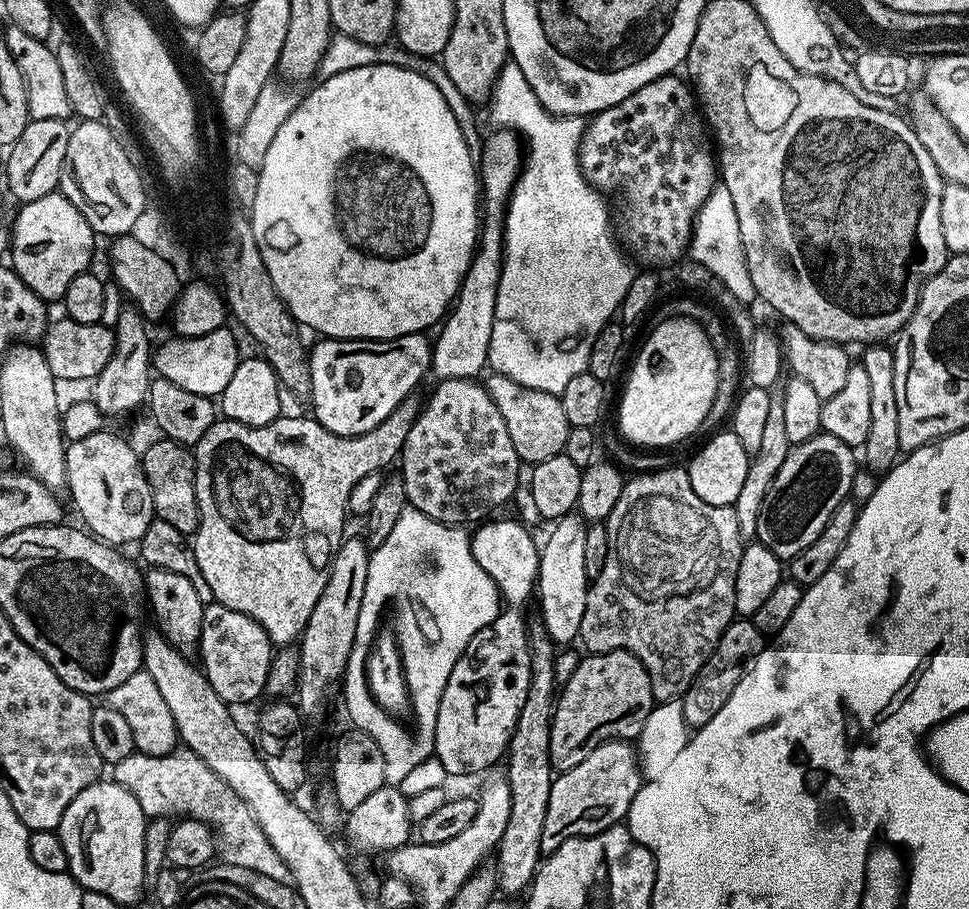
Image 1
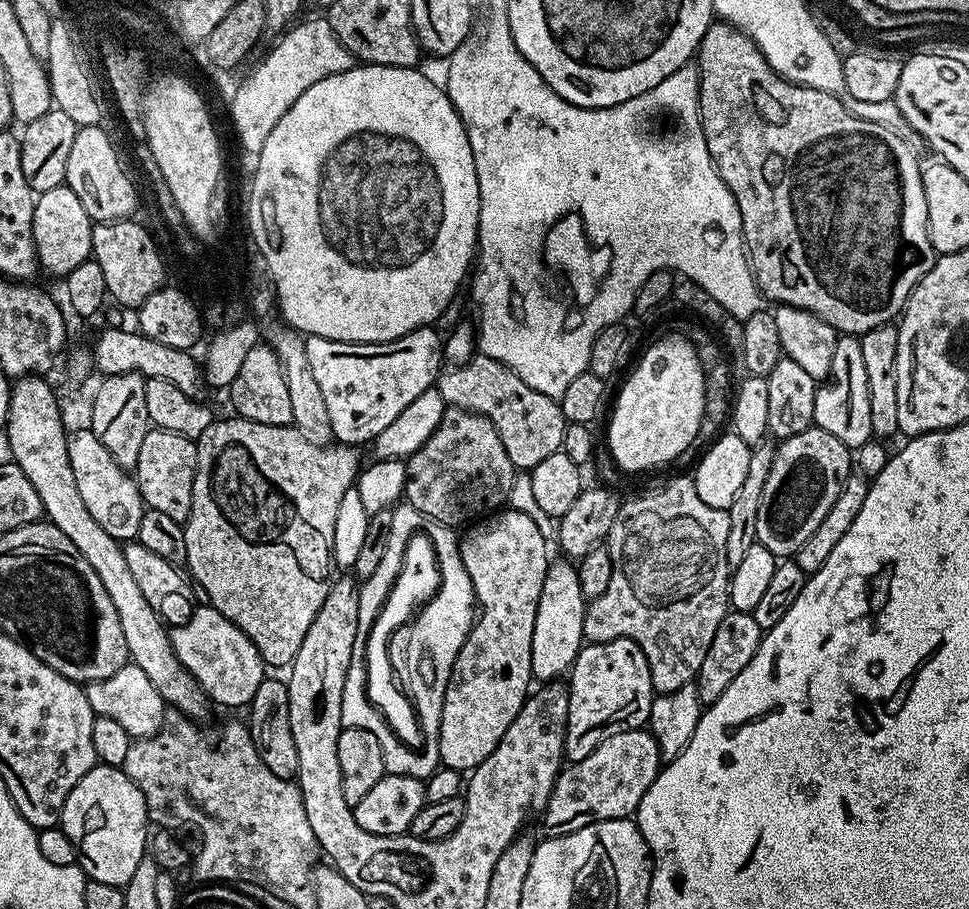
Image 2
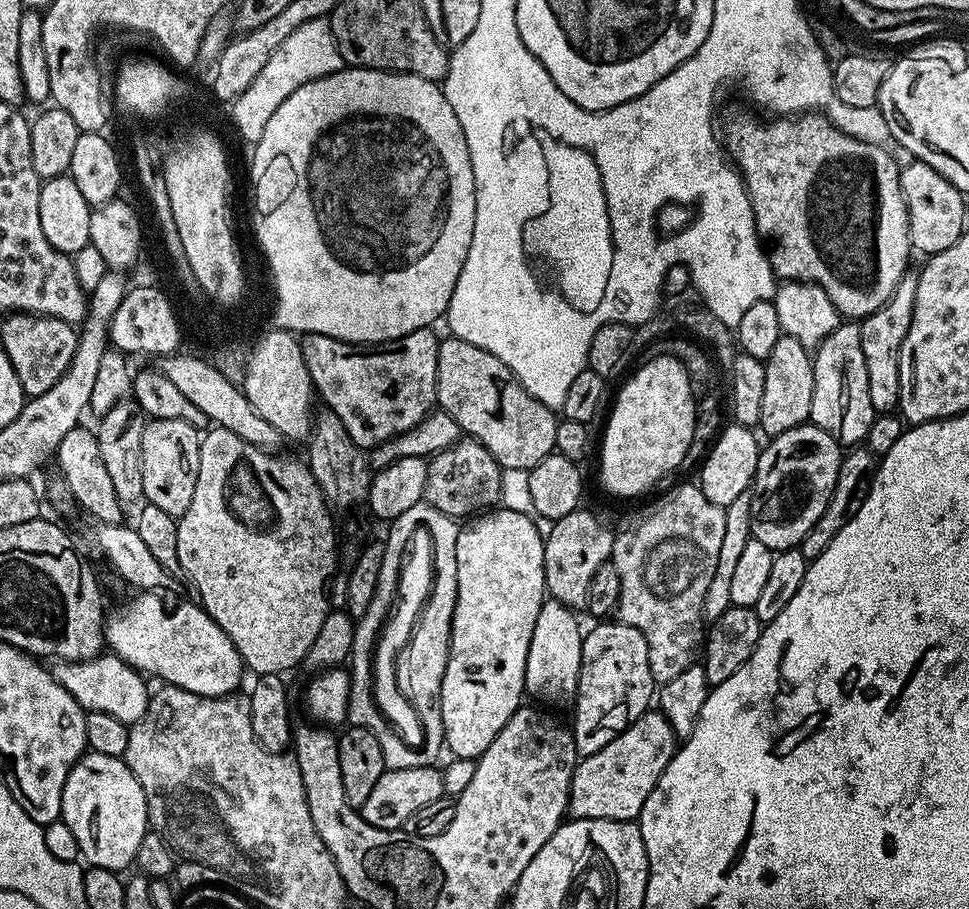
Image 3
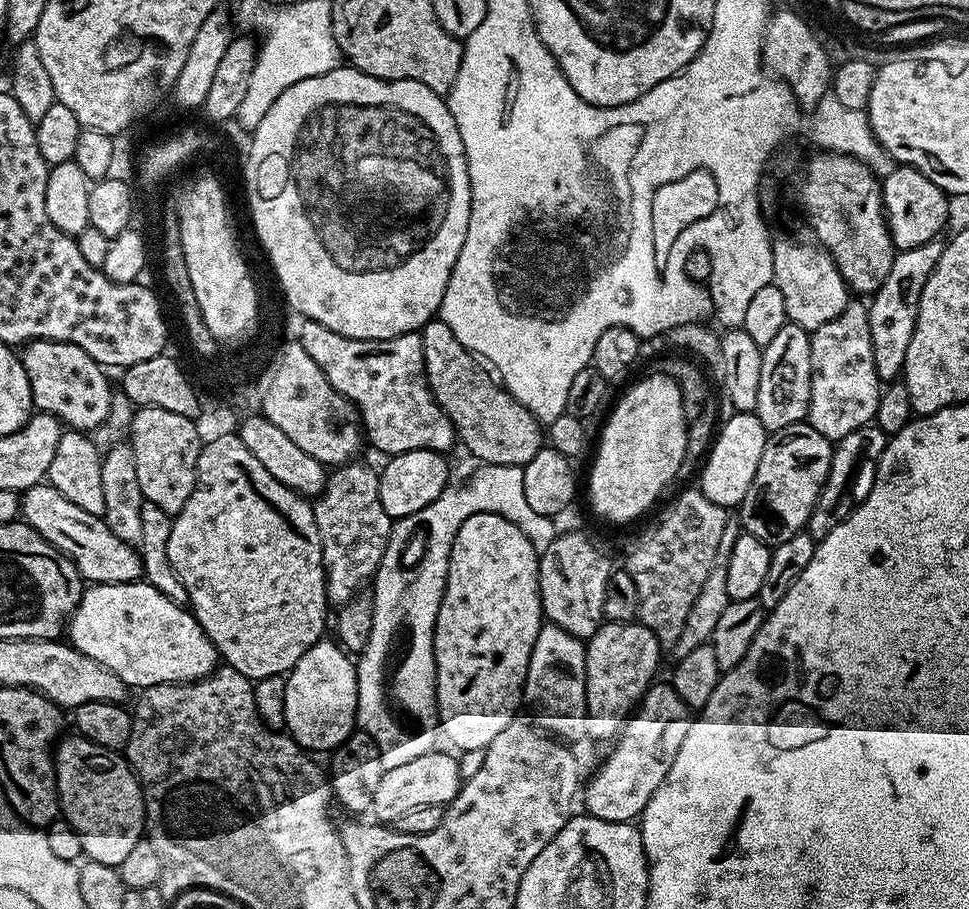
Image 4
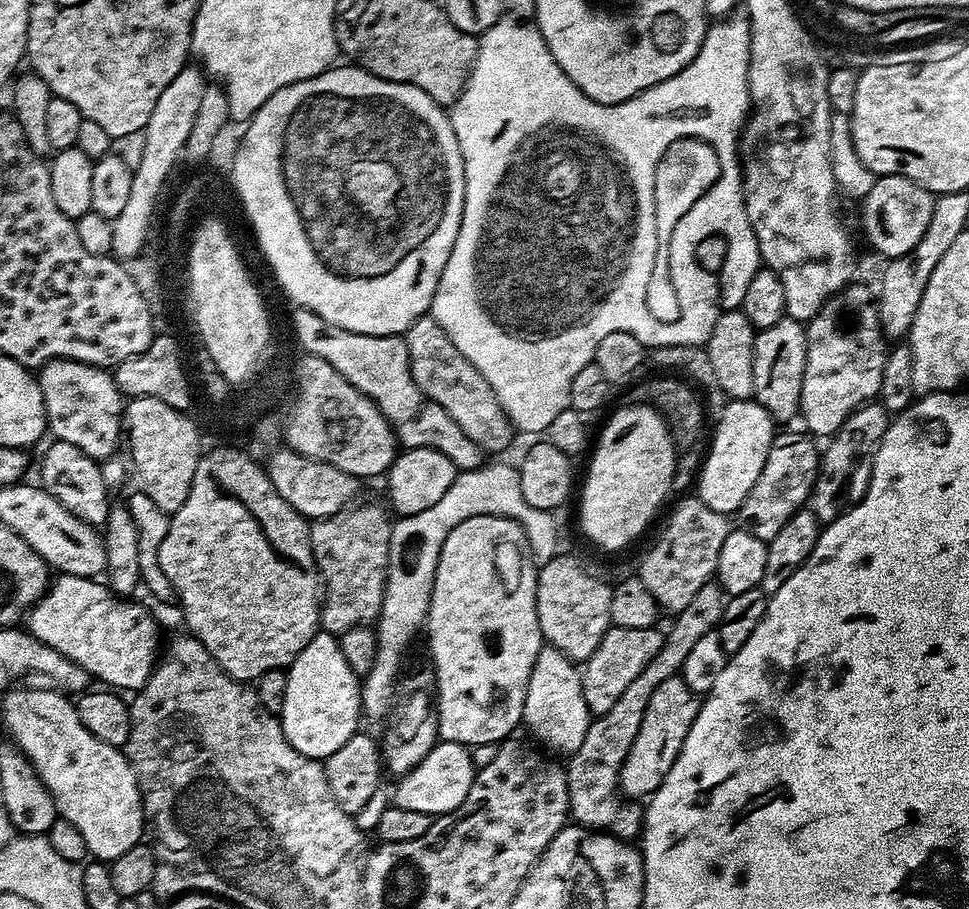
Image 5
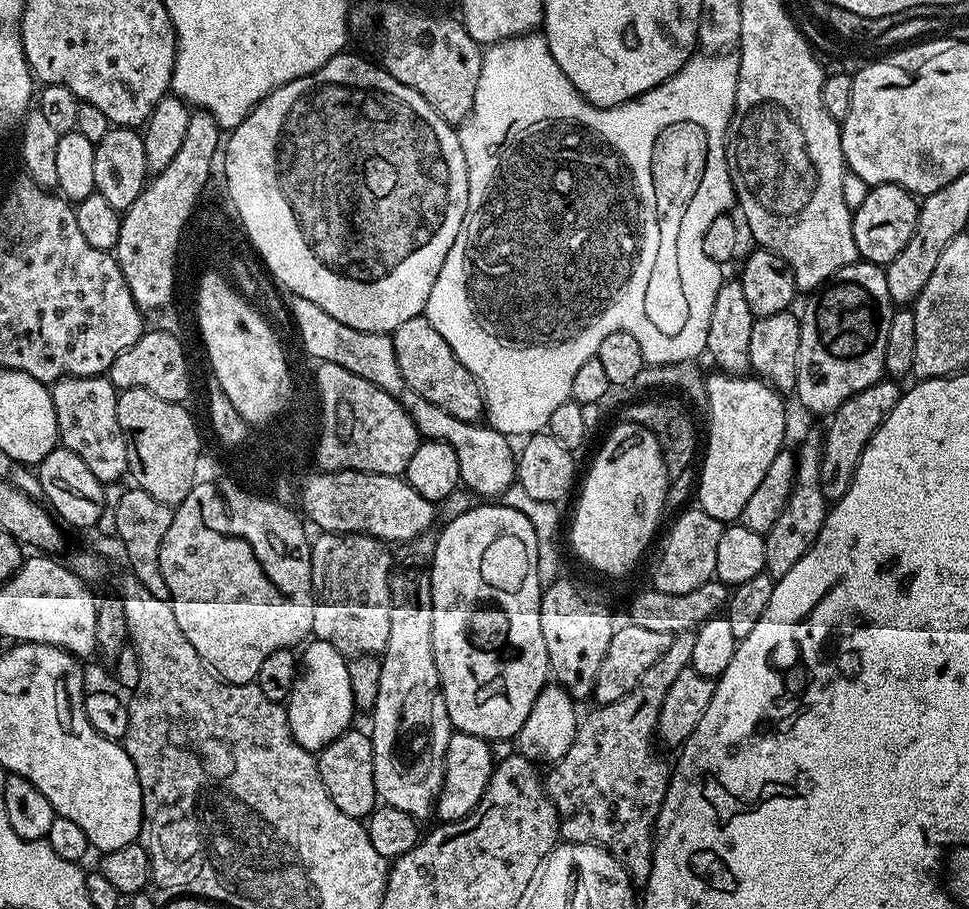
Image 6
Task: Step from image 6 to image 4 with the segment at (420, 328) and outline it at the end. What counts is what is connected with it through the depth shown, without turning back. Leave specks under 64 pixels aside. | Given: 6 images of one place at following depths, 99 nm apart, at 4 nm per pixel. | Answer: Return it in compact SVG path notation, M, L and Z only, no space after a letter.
M429 320L419 333L424 373L432 397L450 418L459 443L464 443L469 454L480 459L481 465L528 464L530 458L534 458L534 454L538 454L538 450L546 444L546 432L541 421L537 420L534 414L530 414L530 410L526 410L522 402L515 400L507 388L497 383L493 373L473 353L464 348L462 342L458 342L454 330L450 330L450 326L446 326L444 320Z

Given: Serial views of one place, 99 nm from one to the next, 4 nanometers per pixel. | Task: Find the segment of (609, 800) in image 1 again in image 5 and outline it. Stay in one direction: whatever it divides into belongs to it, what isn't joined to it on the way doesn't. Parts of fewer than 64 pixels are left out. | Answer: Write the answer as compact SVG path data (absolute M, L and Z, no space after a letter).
M679 674L666 678L666 682L658 685L658 690L650 694L650 702L646 706L646 714L642 718L642 726L638 730L638 738L634 738L634 746L630 746L630 754L620 767L620 791L625 797L651 797L653 792L666 778L670 766L678 758L682 750L682 742L686 742L686 734L690 726L694 726L694 718L700 713L701 697Z

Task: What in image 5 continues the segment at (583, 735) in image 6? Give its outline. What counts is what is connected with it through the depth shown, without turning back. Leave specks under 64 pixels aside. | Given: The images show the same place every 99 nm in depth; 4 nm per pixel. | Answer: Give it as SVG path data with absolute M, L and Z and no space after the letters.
M709 582L694 594L694 599L686 610L675 613L673 622L664 632L664 641L658 654L650 663L626 686L626 694L606 710L606 714L595 717L586 730L586 738L576 752L567 757L568 774L568 811L571 819L581 828L599 830L618 837L620 840L635 841L642 832L642 808L639 803L625 798L620 787L620 767L630 754L630 746L634 746L634 738L638 738L638 730L642 726L642 718L646 714L646 706L650 702L650 694L658 690L658 685L666 682L666 678L679 673L682 662L690 654L690 650L702 637L717 631L724 613L726 593L719 583Z

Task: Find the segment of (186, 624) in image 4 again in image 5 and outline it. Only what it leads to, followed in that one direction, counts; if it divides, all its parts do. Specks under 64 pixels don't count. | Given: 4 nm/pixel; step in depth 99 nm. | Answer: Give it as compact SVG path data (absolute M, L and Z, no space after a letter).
M57 575L38 603L33 604L27 617L26 628L33 638L46 646L61 652L70 658L82 670L101 680L101 685L112 690L139 690L150 678L152 669L158 663L158 653L162 648L160 632L156 629L156 620L140 604L131 604L132 600L115 594L107 583L87 576Z

